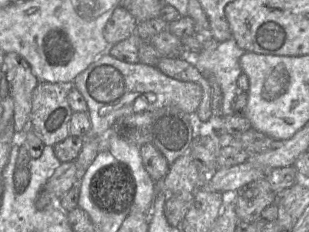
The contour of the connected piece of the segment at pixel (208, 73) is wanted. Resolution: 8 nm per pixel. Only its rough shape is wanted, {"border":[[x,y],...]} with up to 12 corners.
{"border":[[233,38],[212,40],[193,56],[193,65],[222,91],[223,116],[234,114],[240,58]]}

